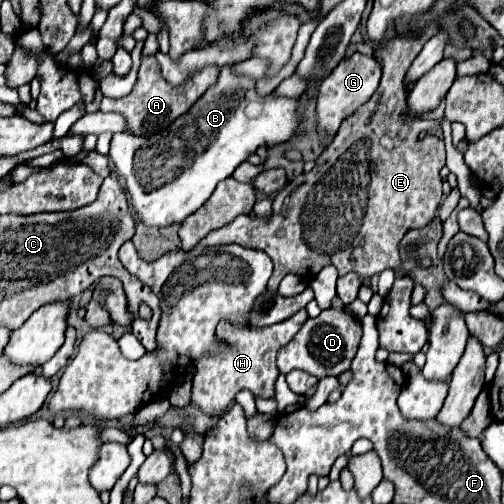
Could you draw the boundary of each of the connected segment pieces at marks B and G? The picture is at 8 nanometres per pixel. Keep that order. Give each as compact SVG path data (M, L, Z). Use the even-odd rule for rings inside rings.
M232 64L220 68L220 76L212 88L170 128L150 136L114 134L110 144L110 158L116 164L118 176L126 180L136 214L146 226L180 224L186 216L196 212L214 192L220 180L246 162L260 146L272 148L288 142L298 132L298 98L258 96L256 80L236 74ZM248 102L260 102L260 114L250 118L246 114Z
M352 54L348 60L342 60L322 84L322 94L318 98L318 132L322 138L332 138L338 132L338 126L346 116L360 108L378 88L382 76L382 64L364 54Z

